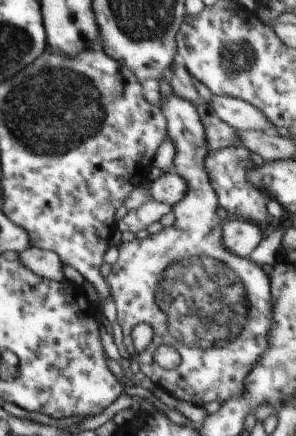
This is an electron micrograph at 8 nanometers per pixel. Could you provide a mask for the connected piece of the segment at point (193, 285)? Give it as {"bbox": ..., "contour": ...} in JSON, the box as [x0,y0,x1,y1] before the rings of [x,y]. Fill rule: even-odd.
{"bbox":[105,95,273,406],"contour":[[[153,95],[151,97],[155,102],[159,104],[164,117],[167,121],[167,135],[172,139],[174,143],[174,149],[176,153],[174,154],[174,167],[176,167],[176,173],[186,181],[188,185],[188,193],[181,199],[176,205],[172,206],[172,213],[175,214],[176,223],[170,225],[170,227],[165,227],[158,234],[150,234],[148,237],[135,238],[130,242],[122,242],[119,248],[118,260],[113,263],[112,270],[109,275],[105,277],[107,284],[109,285],[110,295],[114,299],[117,309],[117,322],[122,327],[123,332],[123,343],[128,350],[130,355],[137,354],[137,362],[139,363],[141,372],[151,379],[156,387],[163,388],[169,394],[172,394],[180,401],[185,401],[192,403],[196,406],[205,406],[206,403],[219,403],[223,404],[225,401],[238,397],[238,393],[244,391],[245,377],[252,371],[252,368],[258,363],[258,359],[266,349],[268,349],[268,333],[271,328],[273,328],[273,303],[272,303],[272,293],[269,277],[264,272],[260,265],[254,265],[254,261],[250,261],[250,258],[244,259],[243,257],[234,255],[230,251],[226,251],[224,245],[222,245],[222,233],[223,233],[223,221],[218,216],[218,196],[212,187],[206,168],[204,159],[208,155],[209,149],[206,145],[206,131],[204,131],[204,125],[198,115],[197,106],[180,99],[177,95],[172,95],[172,97],[161,97],[161,95]],[[139,323],[146,323],[150,325],[153,331],[153,339],[150,345],[146,347],[146,350],[142,352],[136,351],[133,343],[133,331],[134,327]]]}

